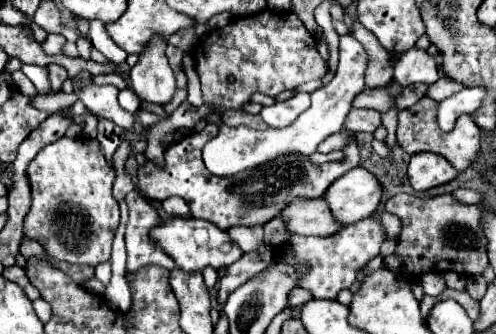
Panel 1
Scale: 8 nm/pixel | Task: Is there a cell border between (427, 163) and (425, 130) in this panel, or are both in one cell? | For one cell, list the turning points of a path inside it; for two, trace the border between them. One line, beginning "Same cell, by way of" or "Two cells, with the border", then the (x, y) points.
Two cells, with the border (412, 155), (424, 152), (439, 154), (441, 157), (446, 158), (459, 173)

